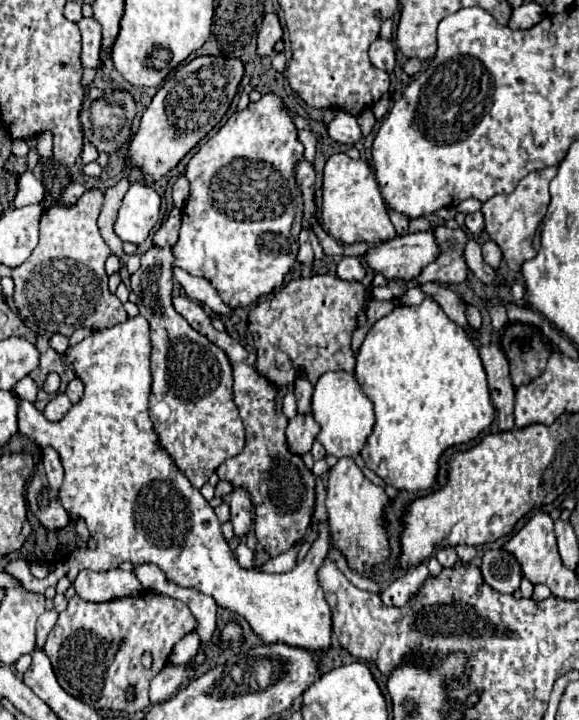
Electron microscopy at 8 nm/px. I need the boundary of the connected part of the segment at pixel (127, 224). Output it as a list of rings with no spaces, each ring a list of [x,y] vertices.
[[[134,182],[122,200],[114,230],[124,242],[142,244],[158,222],[158,212],[160,194],[154,186],[148,182]]]

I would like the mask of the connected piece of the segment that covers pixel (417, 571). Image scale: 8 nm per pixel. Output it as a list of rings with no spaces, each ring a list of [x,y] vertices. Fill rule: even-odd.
[[[418,564],[414,568],[408,568],[404,576],[400,576],[398,580],[394,580],[382,594],[382,602],[386,606],[402,606],[410,600],[412,594],[416,594],[420,590],[420,586],[424,584],[424,580],[428,578],[428,568],[426,564]]]

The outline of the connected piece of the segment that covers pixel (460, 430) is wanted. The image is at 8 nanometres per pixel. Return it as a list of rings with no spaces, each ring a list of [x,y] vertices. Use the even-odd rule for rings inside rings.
[[[424,298],[420,306],[398,306],[372,324],[356,354],[356,380],[372,400],[376,414],[374,430],[366,440],[362,458],[384,484],[396,490],[428,490],[436,480],[440,454],[454,444],[476,438],[494,420],[496,408],[472,338],[432,298]]]

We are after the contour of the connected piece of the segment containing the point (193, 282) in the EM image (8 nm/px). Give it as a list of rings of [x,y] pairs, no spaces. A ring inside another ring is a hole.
[[[174,268],[174,280],[180,282],[180,286],[184,288],[184,292],[186,292],[188,298],[202,302],[204,306],[208,306],[210,310],[214,310],[218,314],[230,314],[232,312],[232,308],[226,306],[220,300],[218,292],[212,288],[212,284],[206,278],[198,278],[198,276],[188,274],[182,268]]]

